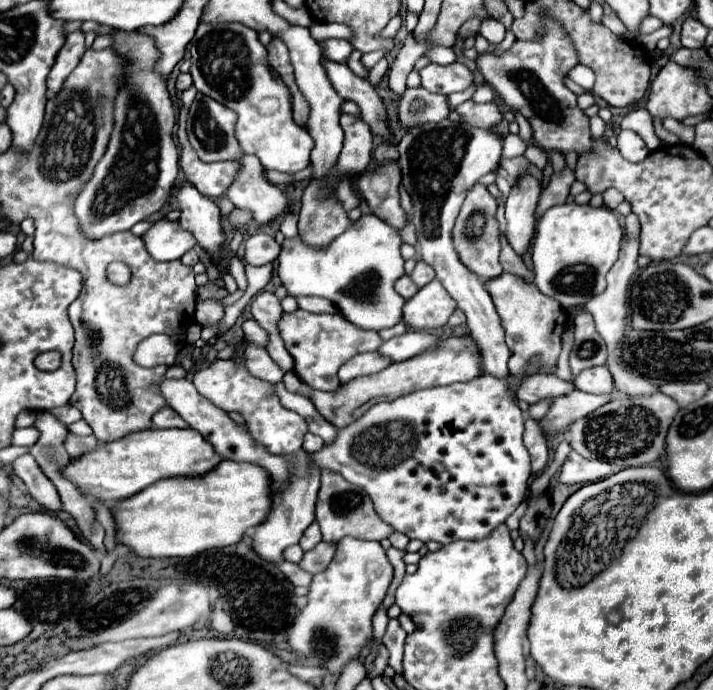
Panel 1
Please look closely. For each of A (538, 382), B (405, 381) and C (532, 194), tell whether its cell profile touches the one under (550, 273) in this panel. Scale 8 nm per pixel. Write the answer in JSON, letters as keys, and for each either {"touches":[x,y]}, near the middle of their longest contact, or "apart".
{"A":"apart","B":"apart","C":{"touches":[534,233]}}

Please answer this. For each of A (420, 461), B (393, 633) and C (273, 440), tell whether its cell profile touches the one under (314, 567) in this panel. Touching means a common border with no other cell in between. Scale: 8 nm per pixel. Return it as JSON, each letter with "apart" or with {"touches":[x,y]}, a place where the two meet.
{"A":"apart","B":"apart","C":"apart"}

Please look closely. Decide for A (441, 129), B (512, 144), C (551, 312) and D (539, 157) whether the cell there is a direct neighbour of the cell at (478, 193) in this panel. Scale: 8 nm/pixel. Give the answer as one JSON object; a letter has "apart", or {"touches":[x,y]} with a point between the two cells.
{"A":{"touches":[453,240]},"B":"apart","C":{"touches":[493,276]},"D":"apart"}

